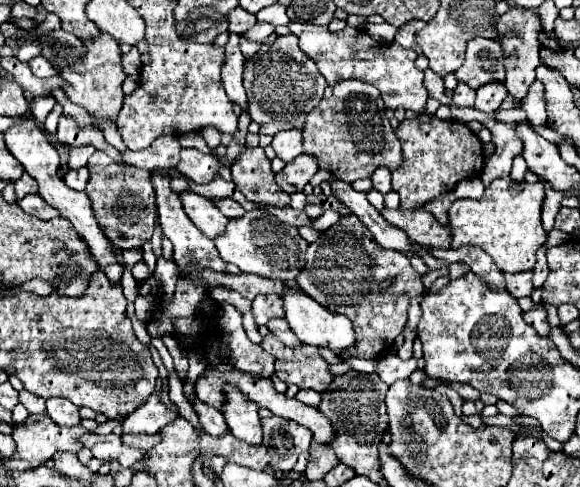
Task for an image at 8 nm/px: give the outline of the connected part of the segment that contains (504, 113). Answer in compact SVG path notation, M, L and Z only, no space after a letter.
M516 108L510 110L498 109L495 112L493 112L492 115L497 120L505 123L517 124L528 122L528 118L525 115L525 111Z

